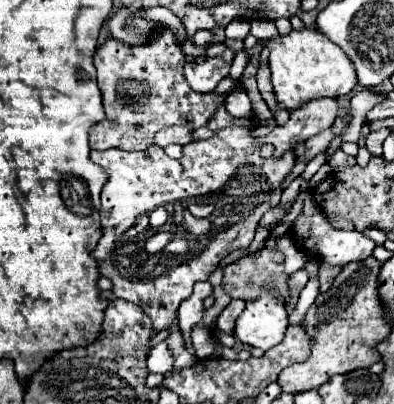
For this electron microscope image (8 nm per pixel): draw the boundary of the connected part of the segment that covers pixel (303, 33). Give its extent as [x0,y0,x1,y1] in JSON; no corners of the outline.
[244,28,356,110]

